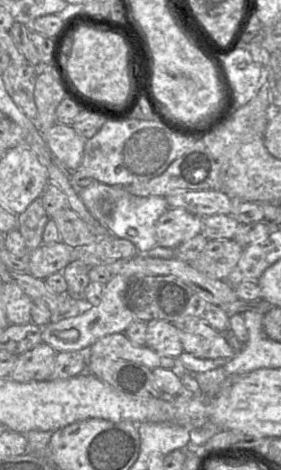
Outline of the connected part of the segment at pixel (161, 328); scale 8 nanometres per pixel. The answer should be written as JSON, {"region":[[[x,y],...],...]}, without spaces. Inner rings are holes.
{"region":[[[153,320],[147,323],[146,345],[160,356],[177,358],[184,352],[178,331],[172,322]]]}

